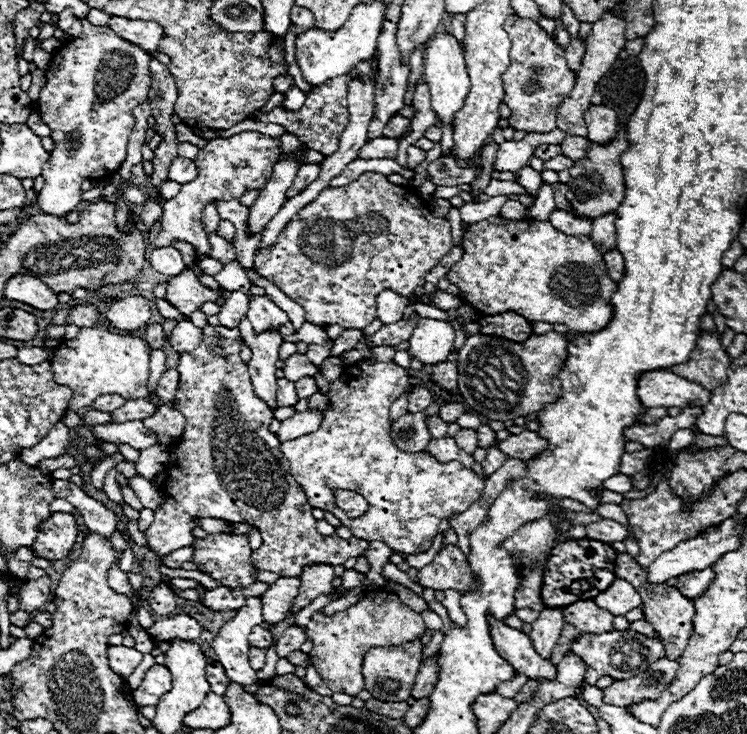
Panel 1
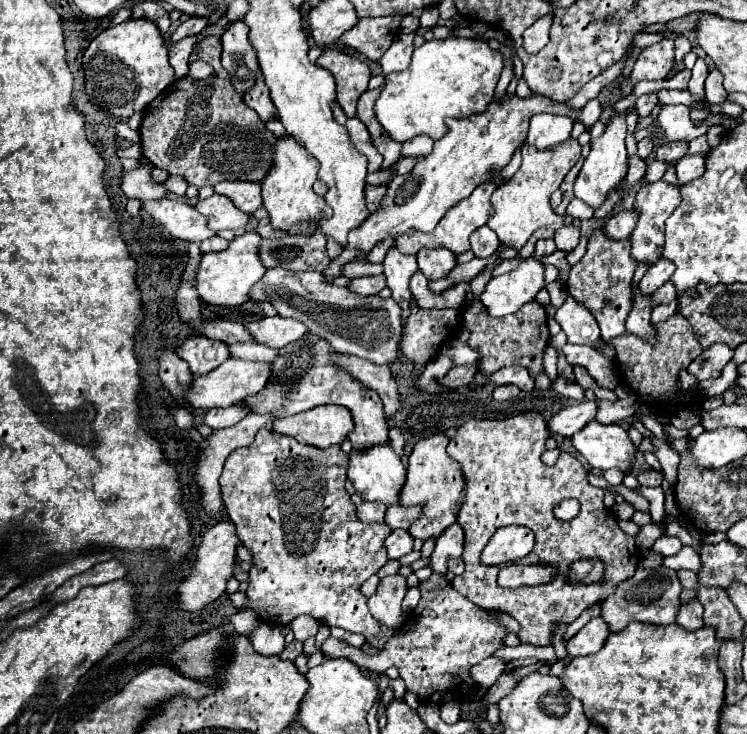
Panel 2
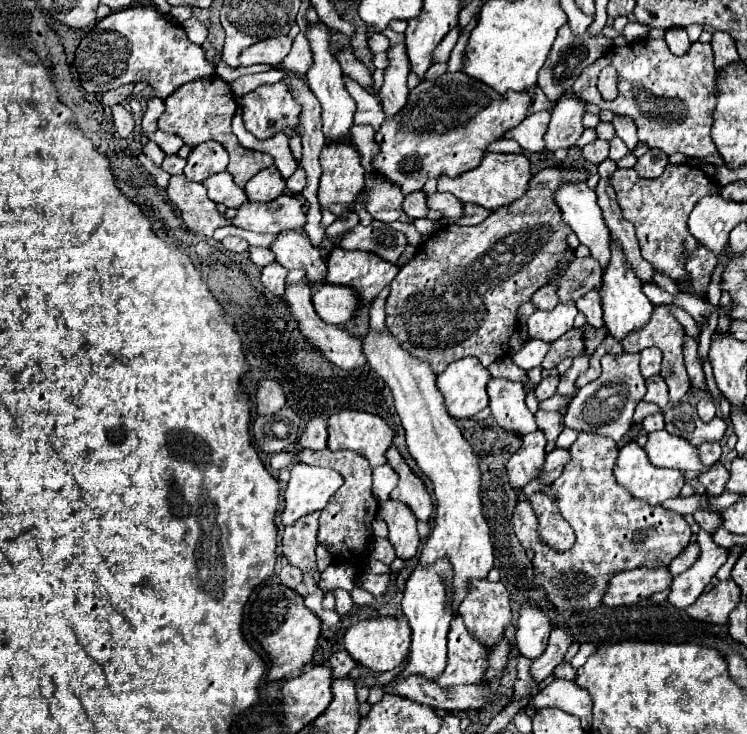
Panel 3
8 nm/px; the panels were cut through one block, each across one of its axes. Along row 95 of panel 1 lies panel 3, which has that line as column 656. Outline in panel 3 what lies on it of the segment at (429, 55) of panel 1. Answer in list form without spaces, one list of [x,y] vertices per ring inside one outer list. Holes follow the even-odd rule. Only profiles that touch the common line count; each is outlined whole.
[[[666,430],[648,434],[648,442],[646,442],[644,450],[648,454],[648,460],[656,468],[674,468],[680,472],[708,470],[706,466],[700,464],[698,452],[696,452],[696,448],[692,448],[692,444],[688,444],[688,440],[672,436]]]

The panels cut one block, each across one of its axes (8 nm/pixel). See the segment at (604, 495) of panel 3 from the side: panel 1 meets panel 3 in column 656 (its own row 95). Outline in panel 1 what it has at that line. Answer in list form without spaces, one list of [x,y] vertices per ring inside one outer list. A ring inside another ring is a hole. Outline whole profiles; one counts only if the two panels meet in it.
[[[514,18],[508,20],[506,32],[512,40],[510,66],[504,72],[504,102],[510,106],[510,126],[524,132],[550,132],[556,128],[556,108],[574,88],[574,74],[570,72],[564,50],[552,42],[552,38],[532,20]]]

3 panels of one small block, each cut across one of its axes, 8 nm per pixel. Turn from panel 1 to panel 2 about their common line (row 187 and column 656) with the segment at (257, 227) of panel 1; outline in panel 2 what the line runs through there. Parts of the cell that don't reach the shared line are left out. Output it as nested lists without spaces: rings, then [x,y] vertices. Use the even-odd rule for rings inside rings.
[[[660,258],[660,264],[654,264],[652,268],[648,268],[648,272],[644,274],[644,278],[640,280],[640,284],[638,284],[640,294],[642,296],[652,296],[660,286],[664,286],[672,278],[674,268],[676,266],[672,262]]]

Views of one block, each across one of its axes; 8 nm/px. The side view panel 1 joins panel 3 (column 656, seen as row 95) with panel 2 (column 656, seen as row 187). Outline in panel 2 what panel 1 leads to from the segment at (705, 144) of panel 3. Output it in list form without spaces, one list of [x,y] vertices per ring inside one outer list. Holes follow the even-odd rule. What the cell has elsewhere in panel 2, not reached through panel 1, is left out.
[[[664,38],[662,42],[652,44],[638,54],[628,80],[630,84],[636,84],[640,80],[662,80],[668,76],[672,64],[674,64],[674,40]]]

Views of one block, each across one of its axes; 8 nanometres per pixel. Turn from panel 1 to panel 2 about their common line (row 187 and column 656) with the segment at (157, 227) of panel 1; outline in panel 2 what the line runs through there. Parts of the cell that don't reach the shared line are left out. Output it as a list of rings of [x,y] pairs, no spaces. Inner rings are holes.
[[[658,180],[658,182],[652,182],[650,186],[642,188],[636,196],[636,202],[634,202],[634,210],[640,214],[638,216],[638,222],[636,222],[636,228],[632,230],[630,234],[630,246],[632,246],[632,258],[636,260],[636,264],[656,264],[662,256],[662,246],[664,246],[664,222],[666,218],[680,206],[680,192],[676,186],[664,182],[664,180]]]

